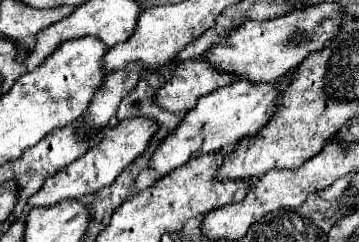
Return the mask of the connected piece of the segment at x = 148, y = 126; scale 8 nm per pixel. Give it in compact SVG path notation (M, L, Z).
M134 117L134 119L124 119L116 127L104 127L100 135L100 143L90 147L82 157L78 157L74 163L66 165L58 173L49 177L42 186L42 189L28 199L30 207L52 207L60 201L66 199L82 199L92 193L96 193L102 187L108 187L124 167L128 167L138 155L144 153L148 147L152 135L156 133L158 125L150 119L144 117Z

